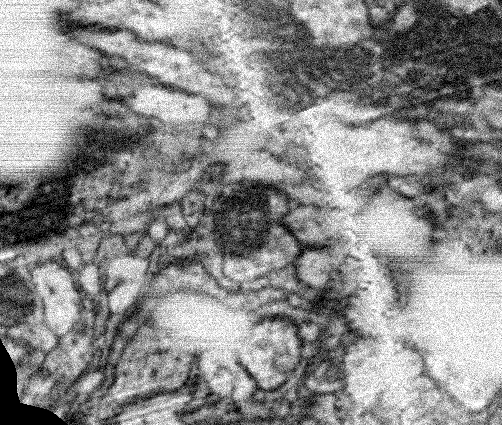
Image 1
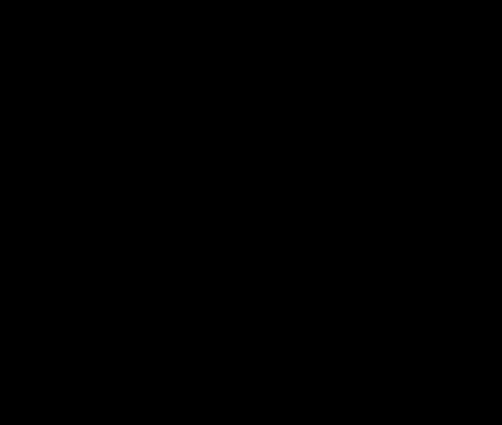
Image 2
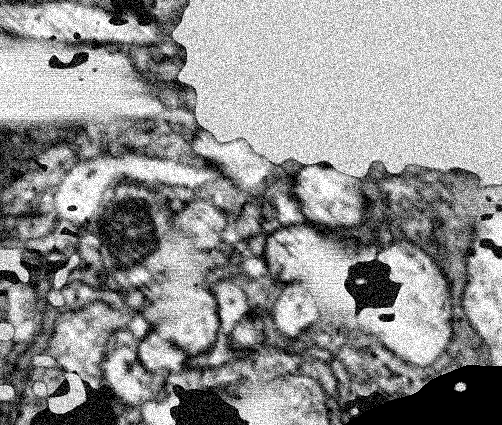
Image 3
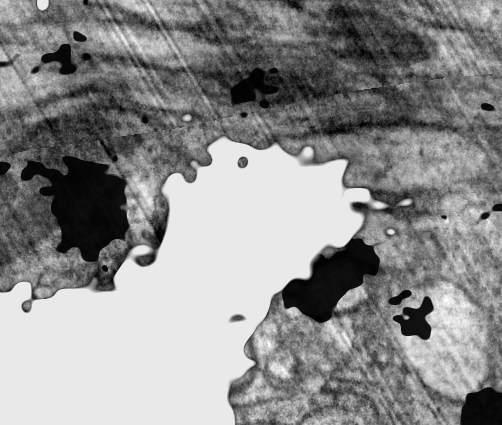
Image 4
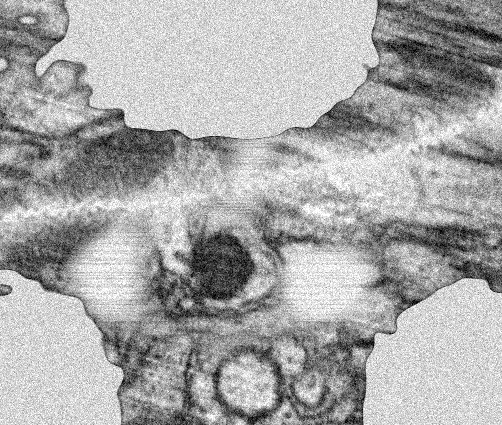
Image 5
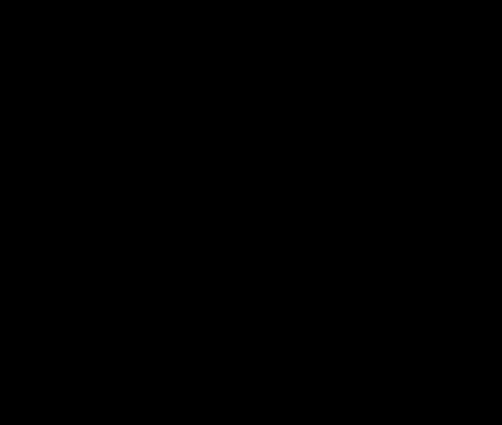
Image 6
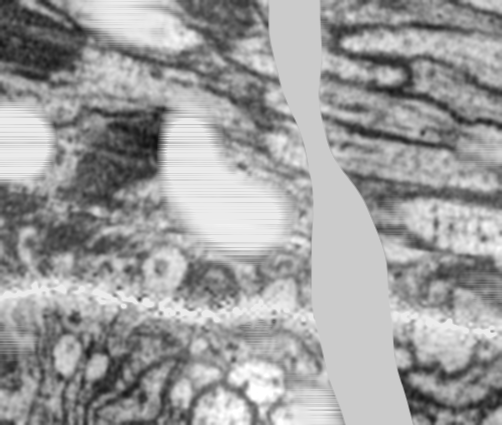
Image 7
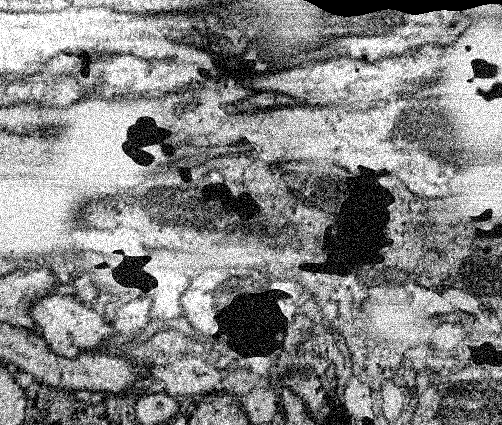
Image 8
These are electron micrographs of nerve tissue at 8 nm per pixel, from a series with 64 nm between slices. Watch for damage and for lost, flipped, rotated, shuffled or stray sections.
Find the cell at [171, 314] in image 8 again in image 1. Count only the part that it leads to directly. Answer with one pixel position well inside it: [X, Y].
[313, 226]

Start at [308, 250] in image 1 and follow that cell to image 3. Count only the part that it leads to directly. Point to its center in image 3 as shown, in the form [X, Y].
[248, 224]

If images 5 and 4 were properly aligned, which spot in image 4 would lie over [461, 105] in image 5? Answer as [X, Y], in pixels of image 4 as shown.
[404, 68]

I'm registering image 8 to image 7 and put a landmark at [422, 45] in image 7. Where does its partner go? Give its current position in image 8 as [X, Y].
[112, 38]

